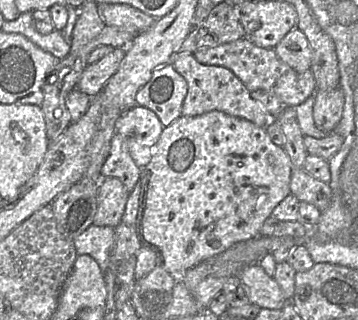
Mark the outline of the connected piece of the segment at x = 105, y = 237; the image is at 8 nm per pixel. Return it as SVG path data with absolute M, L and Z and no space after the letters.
M91 225L74 240L78 255L90 255L100 266L104 278L109 267L110 254L115 244L115 229Z

